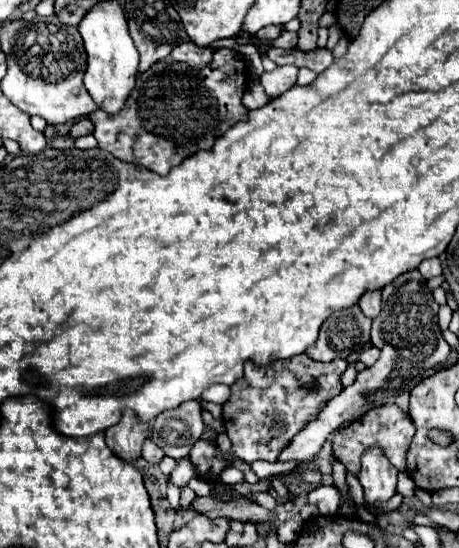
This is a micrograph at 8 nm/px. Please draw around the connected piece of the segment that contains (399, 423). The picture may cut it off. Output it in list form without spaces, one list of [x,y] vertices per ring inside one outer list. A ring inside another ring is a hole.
[[[386,404],[386,406],[376,406],[374,410],[368,410],[362,418],[354,420],[352,424],[340,428],[334,434],[334,458],[338,458],[348,472],[358,474],[360,472],[360,456],[368,446],[382,446],[390,462],[398,470],[406,470],[406,452],[410,446],[410,440],[414,436],[414,422],[412,418],[402,412],[396,404]]]

